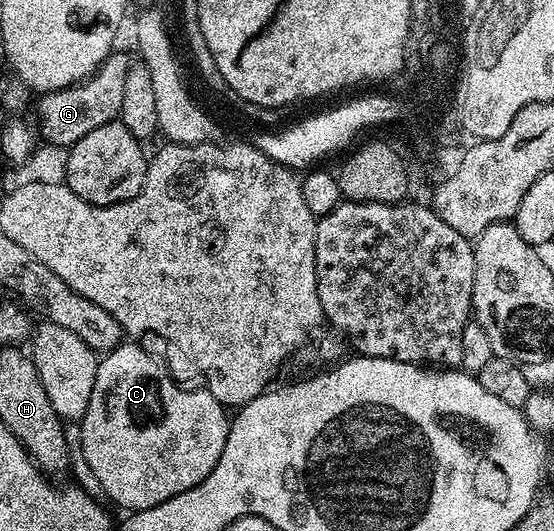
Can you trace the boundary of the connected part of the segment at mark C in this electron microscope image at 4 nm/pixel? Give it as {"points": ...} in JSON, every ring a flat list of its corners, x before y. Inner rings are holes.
{"points":[[121,343,116,349,99,358,94,391,90,391,90,407,86,407,78,424,82,431,82,451,86,451,86,463,90,463,90,471,94,471,94,479,98,479,103,496,106,495,114,504,121,505,124,511,158,507,158,503,166,503,166,499,174,499,174,495,182,495,182,491,190,491,190,487,202,483,202,479,206,479,206,475,214,471,214,463,218,463,218,455,222,455,222,447,226,447,230,417,229,414,224,414,227,413,225,406,221,405,218,399,214,399,214,395,210,395,207,388,199,388,183,389,182,386,175,385,171,375,140,346,140,343]]}

